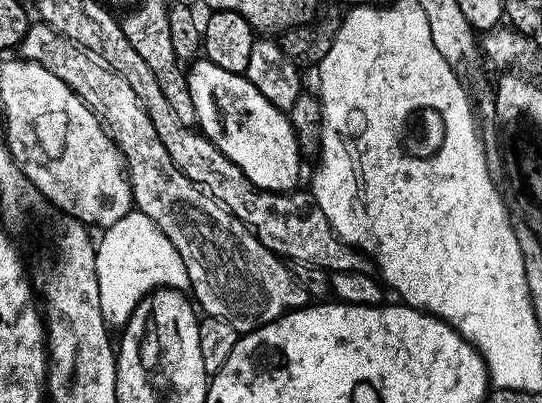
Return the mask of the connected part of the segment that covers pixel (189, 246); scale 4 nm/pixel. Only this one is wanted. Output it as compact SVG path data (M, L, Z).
M39 21L29 26L18 51L23 58L42 65L42 69L50 69L54 77L66 81L66 85L70 85L70 89L74 89L74 93L100 119L108 136L116 142L117 149L124 154L124 166L128 169L128 184L132 190L135 210L146 213L146 217L150 217L150 221L154 221L154 225L158 225L158 229L162 229L162 233L170 237L174 249L178 249L182 257L182 265L186 265L191 298L205 316L218 317L234 325L238 333L243 333L258 329L282 317L288 311L297 311L309 302L310 296L293 275L291 266L275 251L266 249L266 245L258 241L256 234L241 219L234 217L207 191L187 179L176 168L174 161L170 161L170 153L166 153L166 145L162 145L146 109L138 101L138 93L130 89L130 81L126 81L126 77L107 67L95 55L79 47L74 41L58 34L54 28Z

